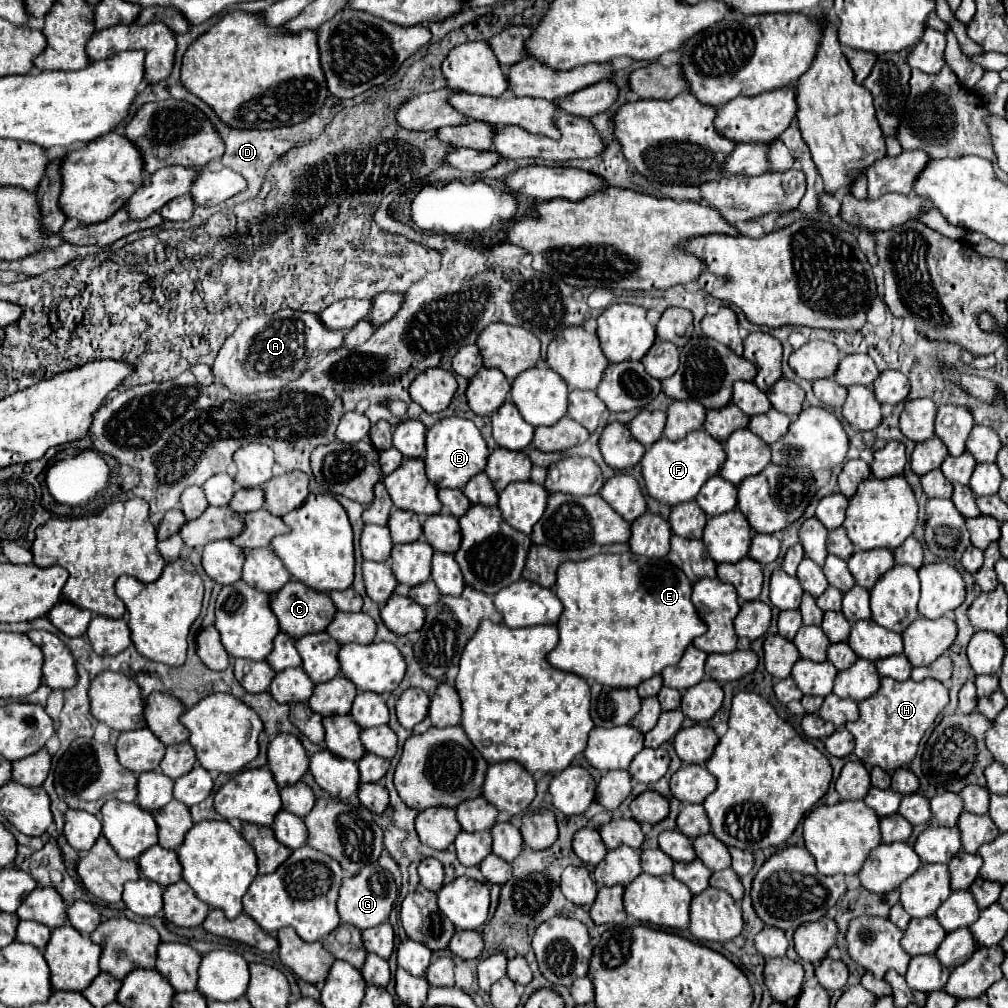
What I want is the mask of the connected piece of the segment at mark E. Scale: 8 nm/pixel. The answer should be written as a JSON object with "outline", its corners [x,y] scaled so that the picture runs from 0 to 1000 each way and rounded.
{"outline":[[[622,548],[592,550],[574,558],[559,558],[553,565],[551,589],[559,599],[559,609],[553,617],[555,639],[543,651],[545,659],[606,683],[630,683],[656,669],[658,663],[670,661],[688,633],[701,625],[686,597],[686,577],[662,556],[648,556]]]}

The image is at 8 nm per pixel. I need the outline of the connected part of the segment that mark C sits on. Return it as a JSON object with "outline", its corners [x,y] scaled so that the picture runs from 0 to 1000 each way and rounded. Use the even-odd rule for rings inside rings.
{"outline":[[[287,575],[279,585],[271,587],[267,595],[279,627],[293,635],[309,627],[320,627],[330,615],[328,607],[332,609],[326,589],[309,585],[293,575]]]}

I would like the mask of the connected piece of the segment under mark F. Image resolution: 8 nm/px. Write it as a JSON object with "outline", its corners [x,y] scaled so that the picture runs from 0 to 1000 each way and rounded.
{"outline":[[[699,427],[684,429],[678,437],[666,438],[664,435],[652,437],[648,442],[642,444],[636,456],[636,470],[640,476],[642,490],[654,496],[656,500],[670,502],[676,498],[686,498],[693,490],[699,476],[709,472],[719,458],[717,440],[703,433]]]}

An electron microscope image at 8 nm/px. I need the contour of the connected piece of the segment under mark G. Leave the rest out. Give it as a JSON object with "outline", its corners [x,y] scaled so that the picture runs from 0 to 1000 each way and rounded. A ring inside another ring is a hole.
{"outline":[[[364,857],[364,861],[360,861],[354,869],[340,873],[338,883],[336,883],[334,903],[336,903],[338,915],[350,917],[356,923],[364,923],[364,921],[376,919],[378,915],[382,915],[386,911],[392,891],[394,891],[394,879],[392,879],[390,869],[384,863],[380,863],[378,859]]]}

